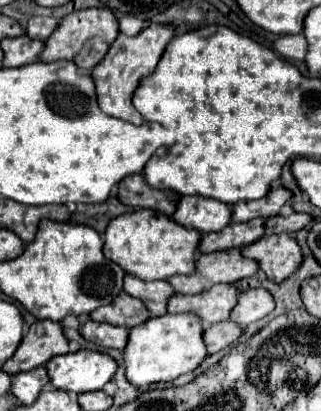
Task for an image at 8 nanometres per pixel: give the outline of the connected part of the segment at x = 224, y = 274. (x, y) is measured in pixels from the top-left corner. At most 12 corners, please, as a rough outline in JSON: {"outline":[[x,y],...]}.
{"outline":[[239,249],[199,255],[193,275],[167,281],[195,295],[259,271]]}

